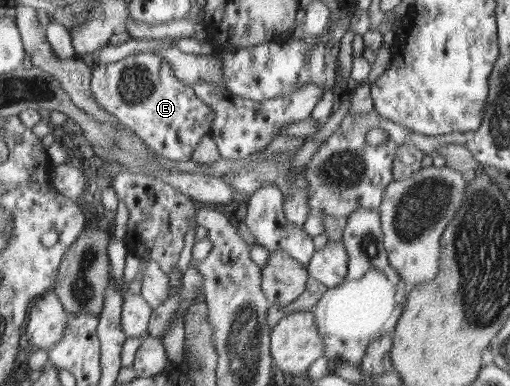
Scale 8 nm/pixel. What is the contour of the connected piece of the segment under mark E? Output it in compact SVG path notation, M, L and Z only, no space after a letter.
M157 52L137 53L121 61L95 67L91 73L90 89L93 101L118 118L124 126L134 130L157 156L187 161L192 158L199 142L213 130L214 112L195 95L193 87L174 75L174 69Z

